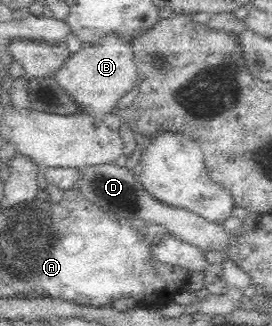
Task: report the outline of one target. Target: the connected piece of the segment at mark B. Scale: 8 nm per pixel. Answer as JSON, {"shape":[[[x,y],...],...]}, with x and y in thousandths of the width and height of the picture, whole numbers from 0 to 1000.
{"shape":[[[393,104],[360,135],[342,141],[298,138],[283,160],[265,163],[239,184],[239,193],[213,206],[210,218],[199,218],[191,242],[279,316],[287,340],[338,356],[379,359],[386,347],[423,340],[423,322],[430,322],[438,304],[500,258],[504,202],[478,126],[445,120],[434,104]]]}

